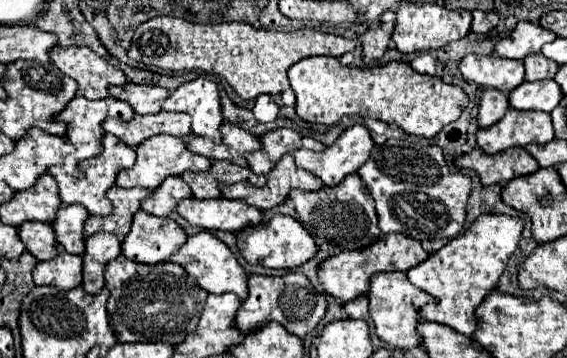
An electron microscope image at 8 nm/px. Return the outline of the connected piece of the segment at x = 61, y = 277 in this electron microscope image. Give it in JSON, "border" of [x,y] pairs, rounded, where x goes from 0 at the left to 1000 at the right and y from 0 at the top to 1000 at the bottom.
{"border":[[[108,684],[101,690],[104,712],[90,729],[69,735],[62,746],[58,779],[62,796],[86,796],[108,813],[132,807],[146,791],[146,729],[139,712],[118,707]]]}

